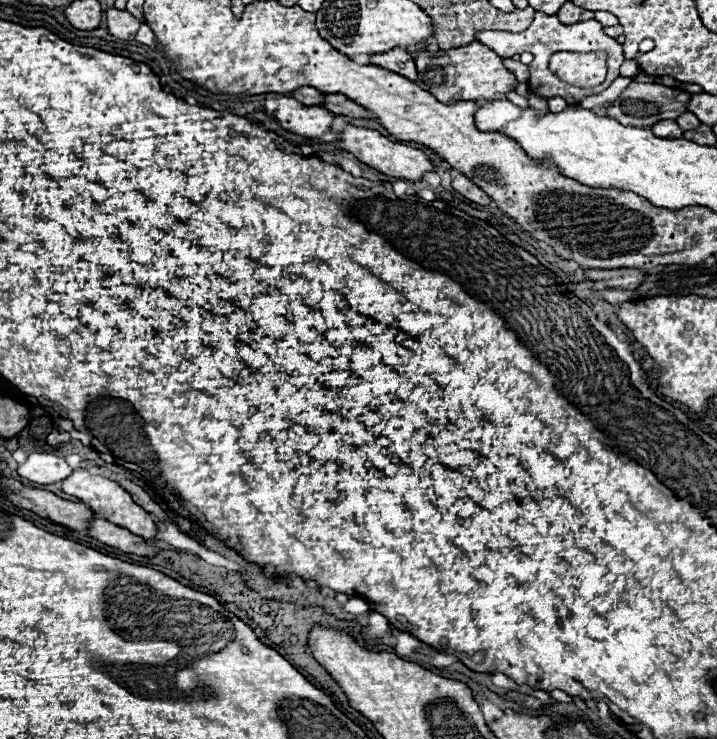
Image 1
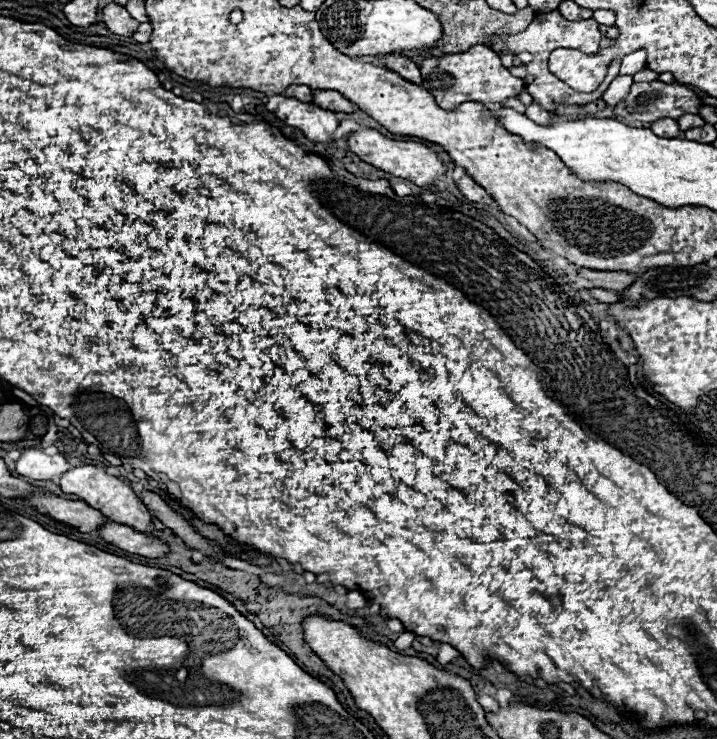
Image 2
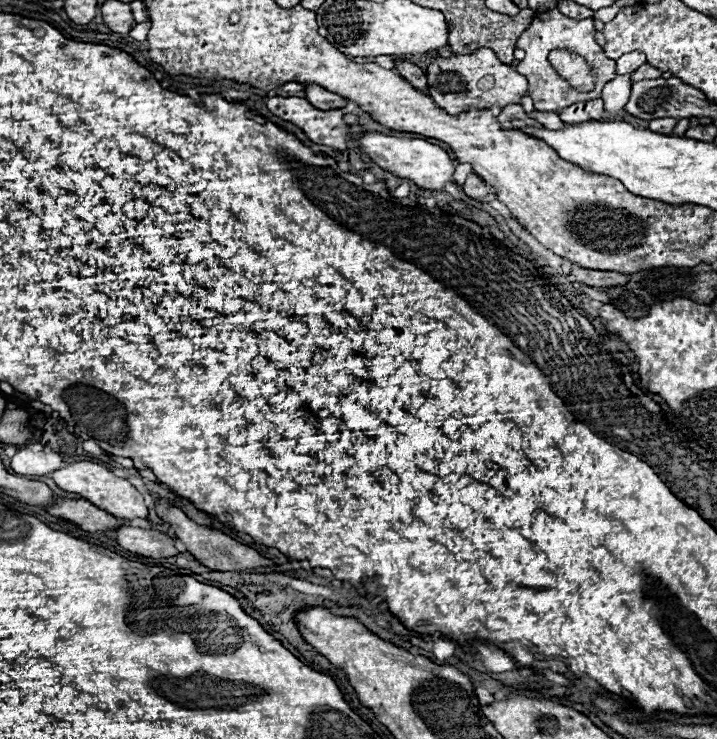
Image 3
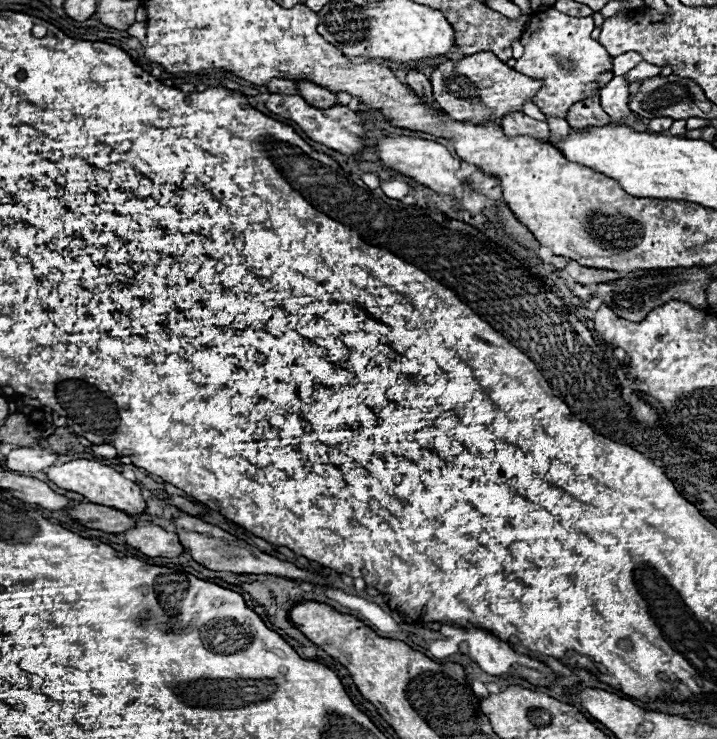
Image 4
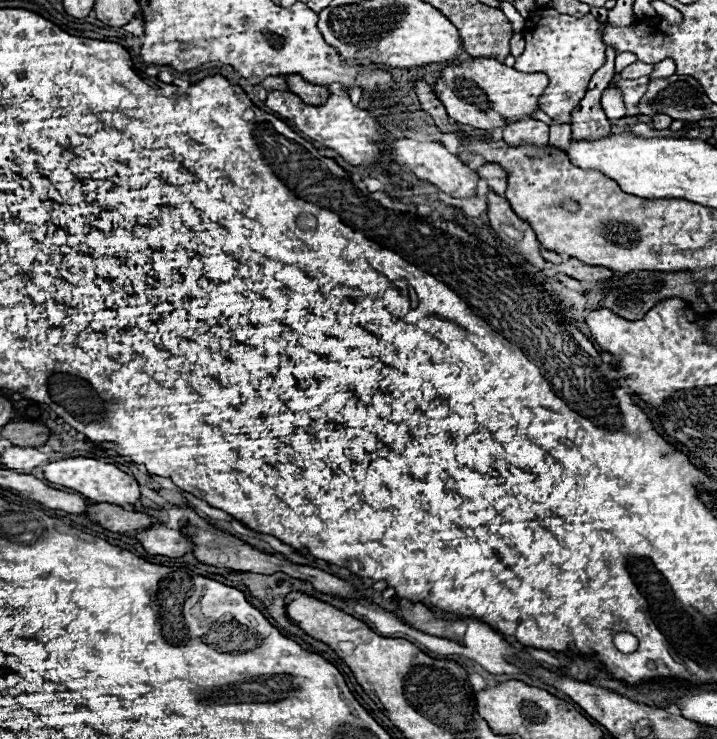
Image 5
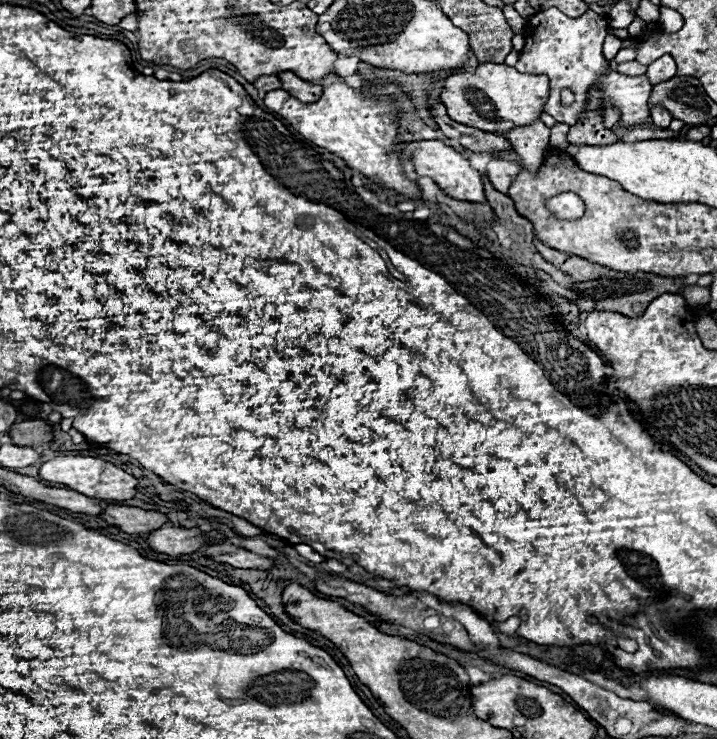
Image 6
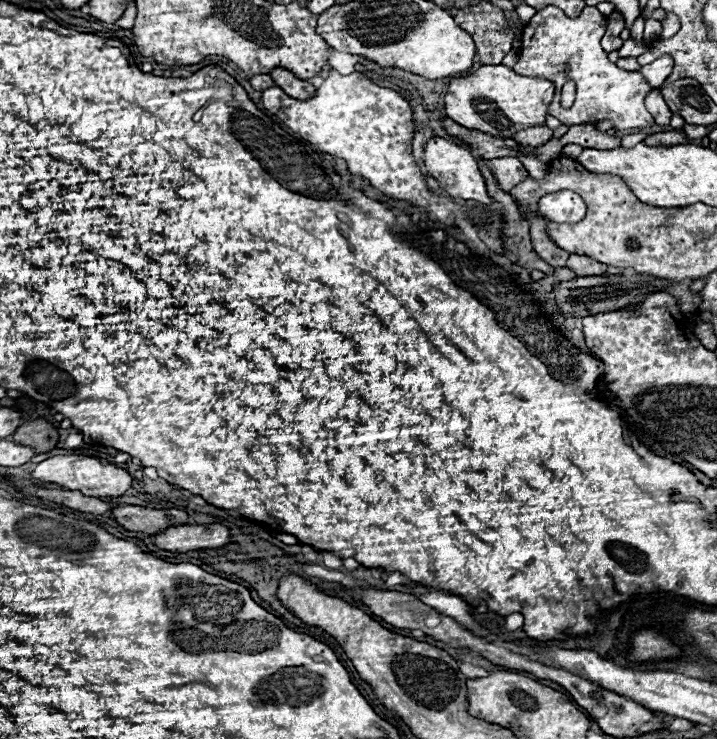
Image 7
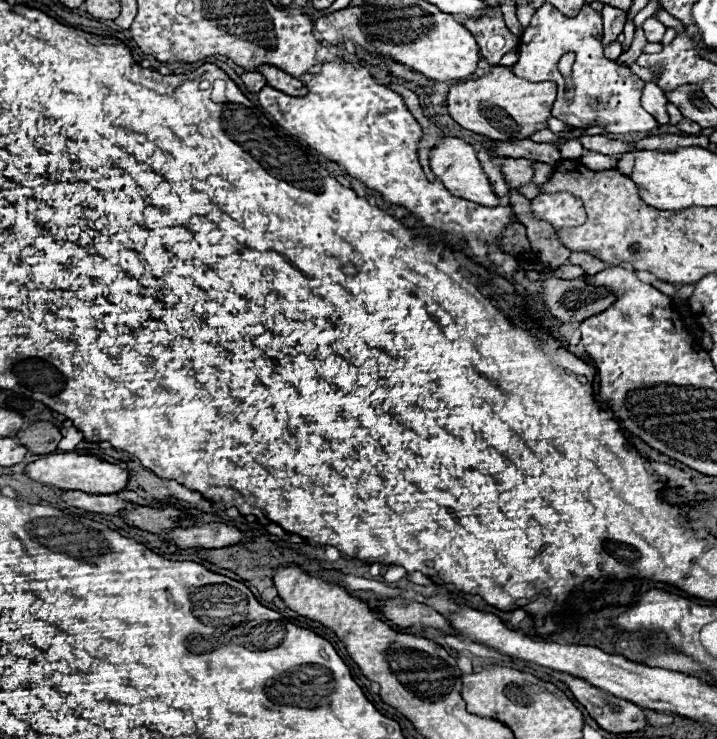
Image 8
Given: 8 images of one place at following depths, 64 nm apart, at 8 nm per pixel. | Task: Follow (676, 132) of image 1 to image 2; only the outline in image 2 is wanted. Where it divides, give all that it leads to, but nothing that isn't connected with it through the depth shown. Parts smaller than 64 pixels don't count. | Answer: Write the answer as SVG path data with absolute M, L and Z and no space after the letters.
M670 118L656 120L656 122L652 122L650 128L652 128L652 132L656 136L664 136L664 138L676 138L676 136L680 136L680 130L678 130L676 120L670 120Z

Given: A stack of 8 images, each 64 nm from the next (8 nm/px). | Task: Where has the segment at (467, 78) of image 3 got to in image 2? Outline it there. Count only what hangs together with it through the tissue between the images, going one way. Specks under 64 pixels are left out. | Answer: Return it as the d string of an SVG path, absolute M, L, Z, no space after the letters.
M482 44L472 46L468 52L460 54L444 54L440 58L432 56L420 64L422 70L422 88L426 88L438 102L440 108L454 110L458 104L464 102L480 102L480 104L494 104L506 102L508 98L518 98L524 90L524 80L512 76L506 66L502 66L500 56Z

